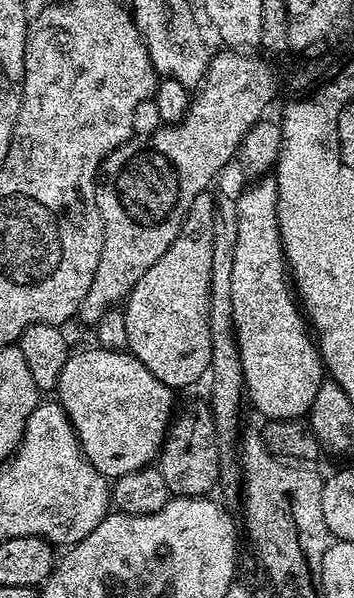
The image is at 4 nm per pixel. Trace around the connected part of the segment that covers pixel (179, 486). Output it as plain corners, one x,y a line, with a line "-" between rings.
210,403
187,404
178,409
168,431
163,447
159,449
157,467
165,486
172,497
201,496
210,497
215,487
221,484
221,445
215,433
215,419

